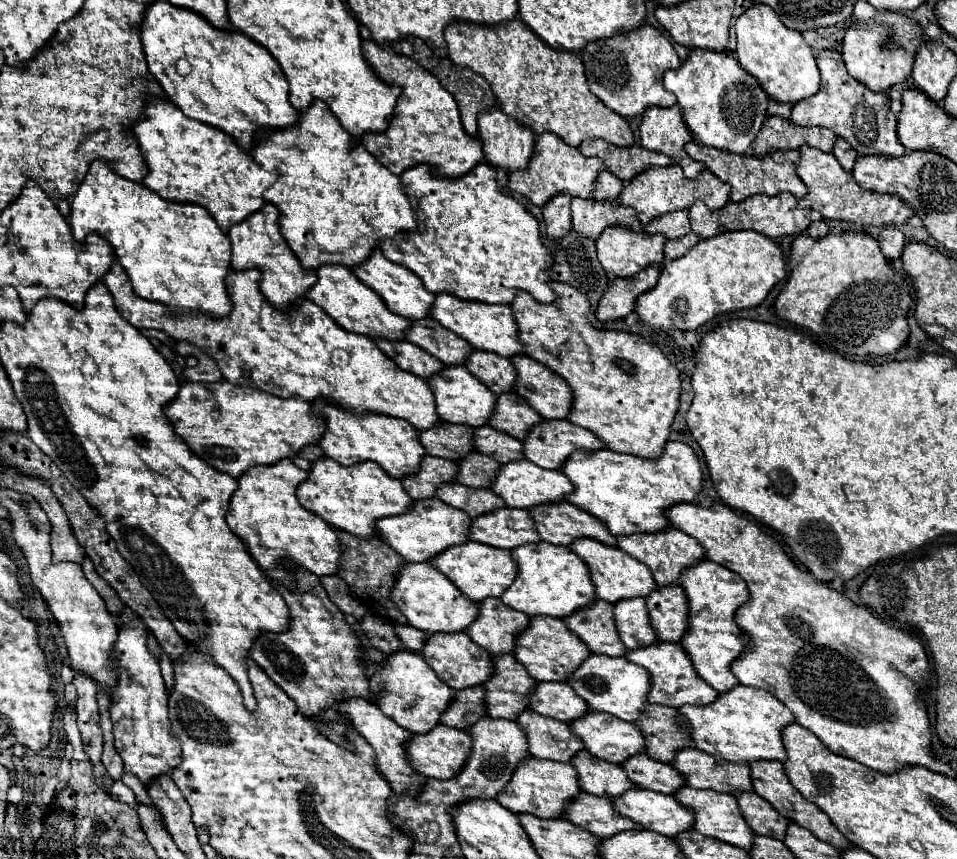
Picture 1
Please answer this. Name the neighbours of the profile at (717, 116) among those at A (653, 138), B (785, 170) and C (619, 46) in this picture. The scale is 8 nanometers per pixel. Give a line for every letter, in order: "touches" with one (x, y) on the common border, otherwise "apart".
A: touches (684, 120)
B: touches (720, 149)
C: touches (663, 83)

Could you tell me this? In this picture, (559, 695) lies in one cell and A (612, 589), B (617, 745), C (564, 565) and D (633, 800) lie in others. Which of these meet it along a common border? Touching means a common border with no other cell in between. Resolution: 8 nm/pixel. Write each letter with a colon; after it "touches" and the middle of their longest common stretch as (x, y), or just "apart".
A: apart
B: touches (578, 717)
C: apart
D: apart

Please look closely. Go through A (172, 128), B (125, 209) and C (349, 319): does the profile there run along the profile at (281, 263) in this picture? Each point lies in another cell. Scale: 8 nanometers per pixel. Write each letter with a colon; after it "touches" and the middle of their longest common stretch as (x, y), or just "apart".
A: touches (245, 217)
B: touches (230, 249)
C: touches (313, 285)

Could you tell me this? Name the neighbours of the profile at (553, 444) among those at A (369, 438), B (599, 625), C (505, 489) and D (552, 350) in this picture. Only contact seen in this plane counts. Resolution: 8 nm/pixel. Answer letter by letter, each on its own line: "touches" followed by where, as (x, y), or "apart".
A: apart
B: apart
C: touches (540, 465)
D: touches (586, 429)

